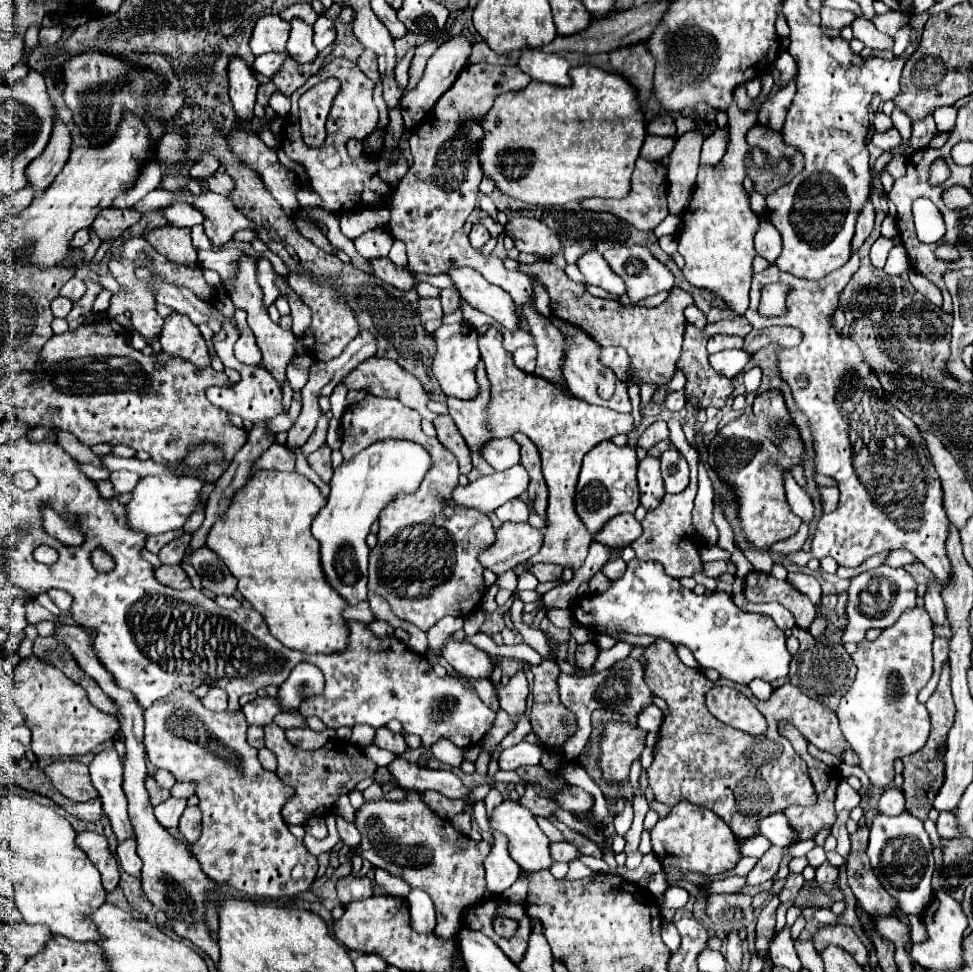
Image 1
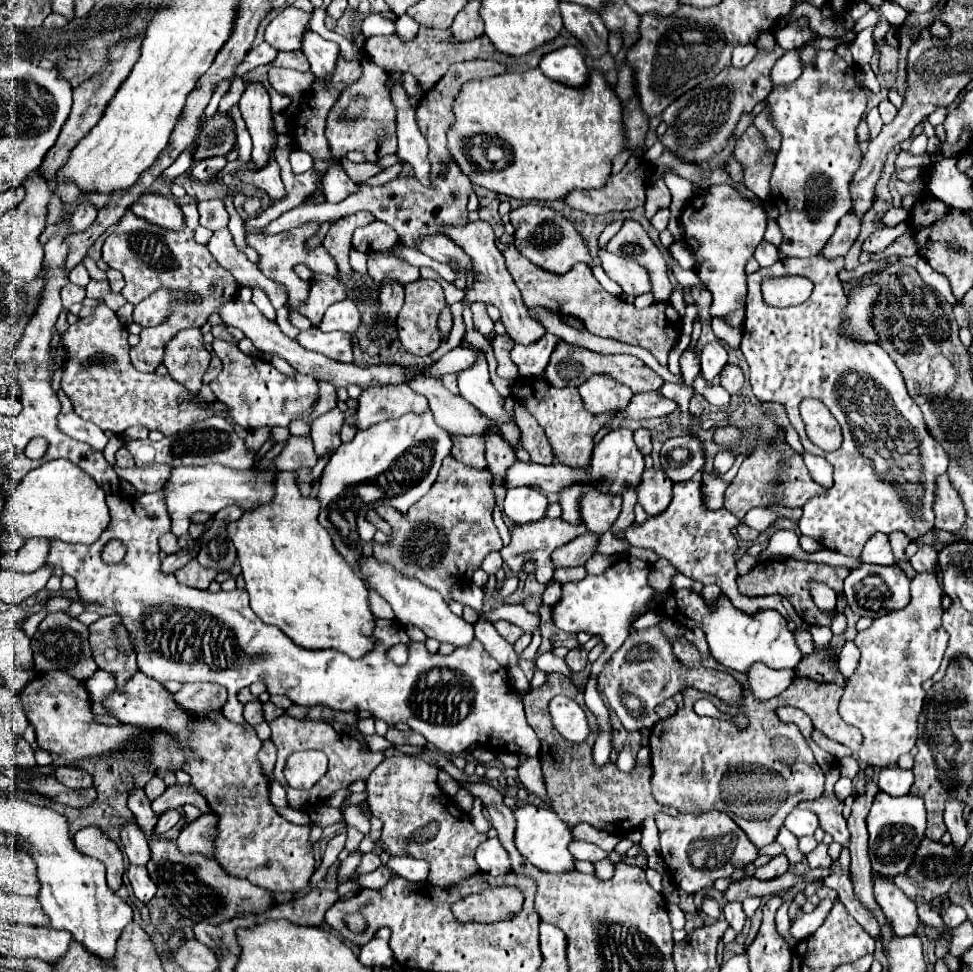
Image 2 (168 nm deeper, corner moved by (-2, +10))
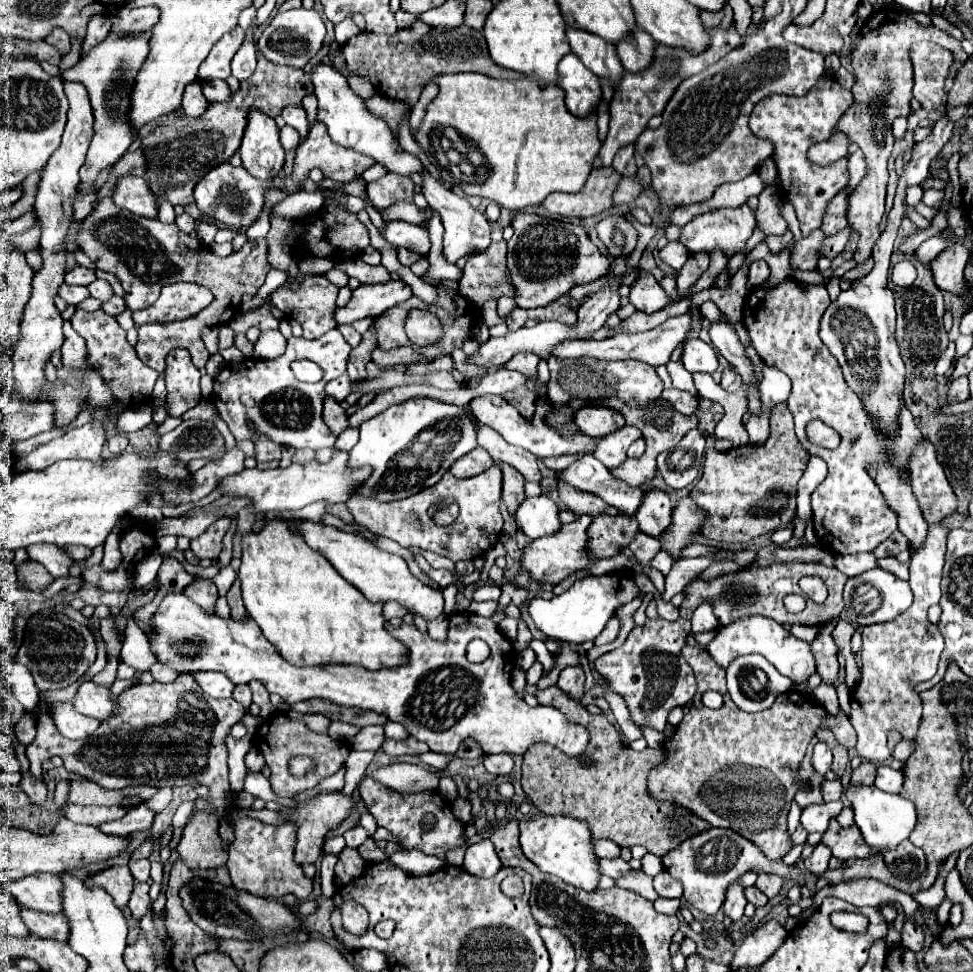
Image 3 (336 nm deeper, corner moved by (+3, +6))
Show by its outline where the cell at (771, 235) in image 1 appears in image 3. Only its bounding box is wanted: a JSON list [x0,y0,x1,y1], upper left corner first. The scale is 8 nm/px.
[747,260,769,292]

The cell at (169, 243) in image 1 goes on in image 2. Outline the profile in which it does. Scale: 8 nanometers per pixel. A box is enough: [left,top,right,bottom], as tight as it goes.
[130,194,186,230]

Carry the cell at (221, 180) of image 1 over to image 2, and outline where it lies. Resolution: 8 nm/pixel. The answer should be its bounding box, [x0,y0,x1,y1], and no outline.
[236,152,286,202]

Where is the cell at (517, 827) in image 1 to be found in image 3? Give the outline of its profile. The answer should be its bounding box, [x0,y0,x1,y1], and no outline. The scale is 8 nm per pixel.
[519,816,601,892]

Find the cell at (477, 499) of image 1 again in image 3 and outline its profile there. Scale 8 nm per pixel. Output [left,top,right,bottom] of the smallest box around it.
[561,456,645,516]

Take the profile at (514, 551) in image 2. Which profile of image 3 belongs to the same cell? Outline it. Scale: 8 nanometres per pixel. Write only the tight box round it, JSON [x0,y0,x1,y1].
[521,516,597,584]

